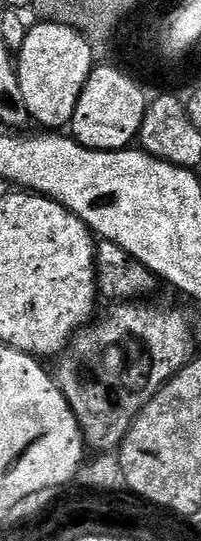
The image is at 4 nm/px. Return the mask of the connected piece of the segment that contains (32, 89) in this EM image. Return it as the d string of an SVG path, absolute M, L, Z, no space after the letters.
M45 22L35 25L27 27L24 46L16 52L20 94L24 94L24 106L35 125L62 130L69 125L72 114L76 114L76 102L80 102L80 94L96 67L96 48L68 26Z

